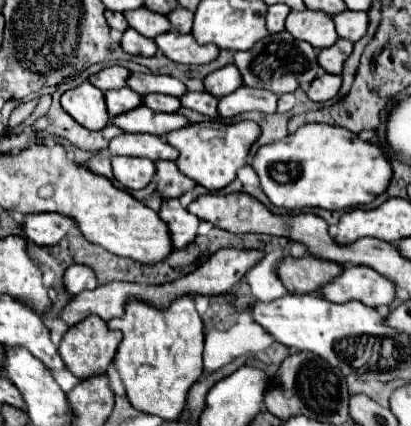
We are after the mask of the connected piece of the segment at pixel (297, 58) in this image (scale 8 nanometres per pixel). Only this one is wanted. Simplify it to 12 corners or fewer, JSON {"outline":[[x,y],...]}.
{"outline":[[287,30],[235,52],[245,86],[307,90],[317,50]]}

